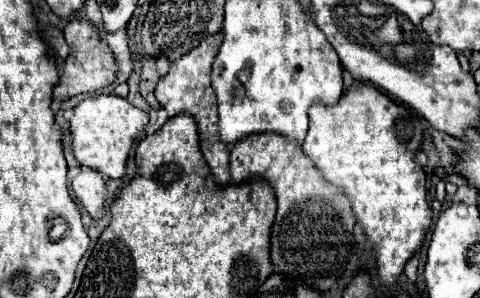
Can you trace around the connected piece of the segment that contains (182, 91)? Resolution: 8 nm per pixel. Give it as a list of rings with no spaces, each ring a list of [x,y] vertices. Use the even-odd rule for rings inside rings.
[[[220,31],[220,35],[210,35],[208,39],[202,39],[196,49],[192,49],[190,53],[182,55],[176,63],[172,63],[168,75],[158,81],[154,93],[156,93],[156,99],[160,101],[160,105],[168,111],[170,117],[174,117],[178,113],[190,113],[196,119],[198,129],[200,129],[200,149],[204,153],[204,159],[208,161],[218,183],[226,185],[230,181],[230,147],[224,147],[224,143],[220,143],[216,139],[216,119],[218,119],[216,95],[212,91],[212,85],[210,85],[212,63],[218,55],[222,39],[224,39],[222,31]]]

